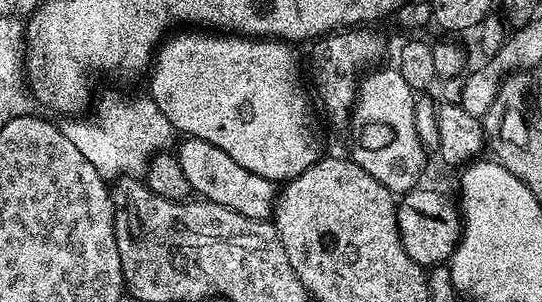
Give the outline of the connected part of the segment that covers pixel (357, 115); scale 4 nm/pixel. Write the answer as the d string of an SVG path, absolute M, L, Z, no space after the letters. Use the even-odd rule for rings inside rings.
M375 68L361 78L350 114L349 160L355 161L372 179L395 195L419 188L422 172L426 169L428 150L416 135L415 90L404 83L397 68ZM375 72L375 73L374 73Z

